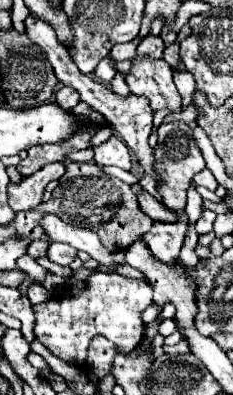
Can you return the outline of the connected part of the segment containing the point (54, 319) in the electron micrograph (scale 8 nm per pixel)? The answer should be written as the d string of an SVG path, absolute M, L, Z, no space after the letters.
M96 272L88 278L88 290L80 296L60 294L44 304L36 304L36 338L58 358L74 366L84 366L86 348L96 334L112 340L120 354L128 354L142 342L144 322L140 314L152 304L152 286L146 278L134 280L120 274Z

